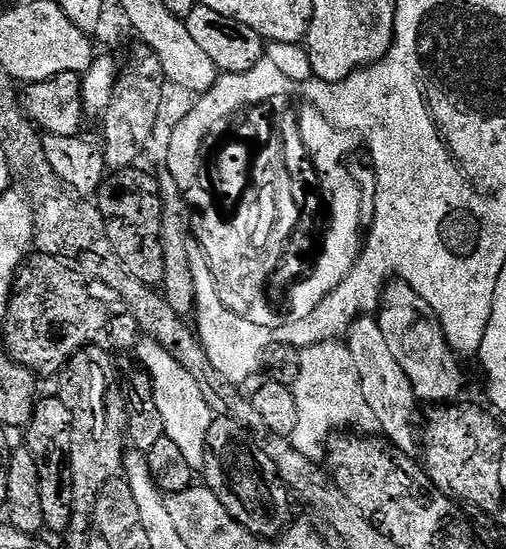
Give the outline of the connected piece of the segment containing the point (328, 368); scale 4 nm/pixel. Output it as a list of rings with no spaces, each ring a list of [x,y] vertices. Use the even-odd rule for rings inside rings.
[[[326,339],[302,348],[299,379],[295,379],[291,388],[299,407],[299,419],[291,440],[299,455],[309,461],[321,463],[326,460],[327,446],[338,431],[360,431],[369,435],[377,429],[375,414],[367,405],[367,399],[363,399],[359,367],[355,367],[355,359],[351,359],[348,344],[340,340]]]

